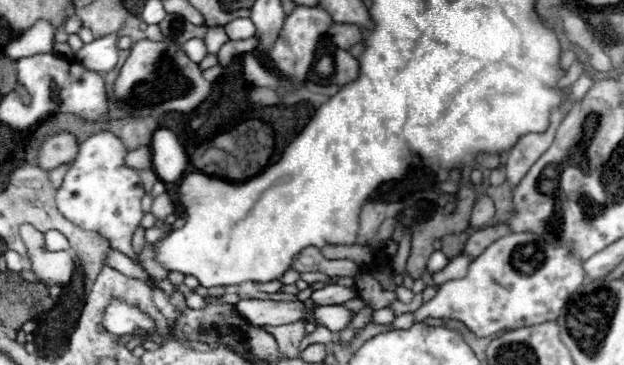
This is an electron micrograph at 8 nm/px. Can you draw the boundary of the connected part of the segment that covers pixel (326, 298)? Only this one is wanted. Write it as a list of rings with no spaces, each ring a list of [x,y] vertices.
[[[326,285],[320,291],[314,291],[310,299],[312,299],[314,307],[318,307],[318,305],[340,305],[354,297],[358,297],[356,289],[348,289],[342,285]]]

